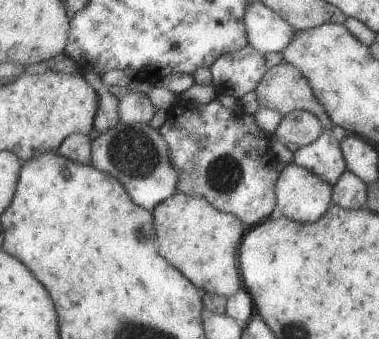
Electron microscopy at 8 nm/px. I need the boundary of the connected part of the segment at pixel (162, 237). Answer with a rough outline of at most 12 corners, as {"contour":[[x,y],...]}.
{"contour":[[179,192],[151,214],[160,256],[196,289],[244,288],[247,227]]}

